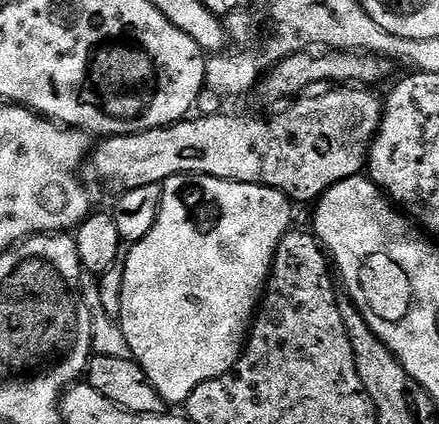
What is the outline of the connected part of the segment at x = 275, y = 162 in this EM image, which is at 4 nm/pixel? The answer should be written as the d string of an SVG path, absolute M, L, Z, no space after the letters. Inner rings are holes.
M341 85L336 89L325 89L322 91L325 91L322 95L309 93L304 97L294 98L288 105L282 106L285 108L278 115L273 115L270 119L260 119L257 115L227 115L228 113L220 113L205 118L189 117L182 122L174 123L172 127L162 127L155 131L144 131L138 135L110 135L102 138L98 142L101 144L98 147L96 144L95 150L92 152L91 163L93 159L93 171L103 182L110 183L113 187L121 187L120 189L124 189L125 191L130 191L143 185L151 185L152 183L164 184L166 179L170 179L176 175L210 175L211 177L219 177L227 181L257 183L260 187L274 187L276 191L282 191L294 204L300 205L300 203L309 202L309 204L312 204L337 183L343 182L344 179L356 179L366 170L369 162L369 150L381 124L381 113L383 110L382 96L380 94L377 96L373 92L376 90L370 89L365 85Z

